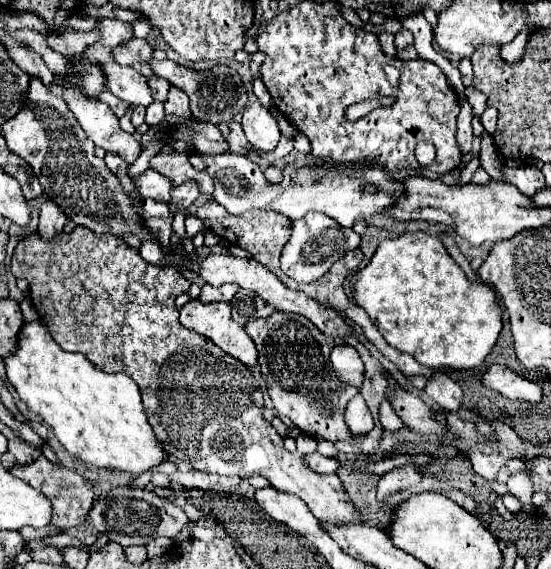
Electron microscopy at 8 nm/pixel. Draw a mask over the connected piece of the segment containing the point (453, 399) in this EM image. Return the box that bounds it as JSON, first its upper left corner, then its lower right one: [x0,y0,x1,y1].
[424,373,462,411]

